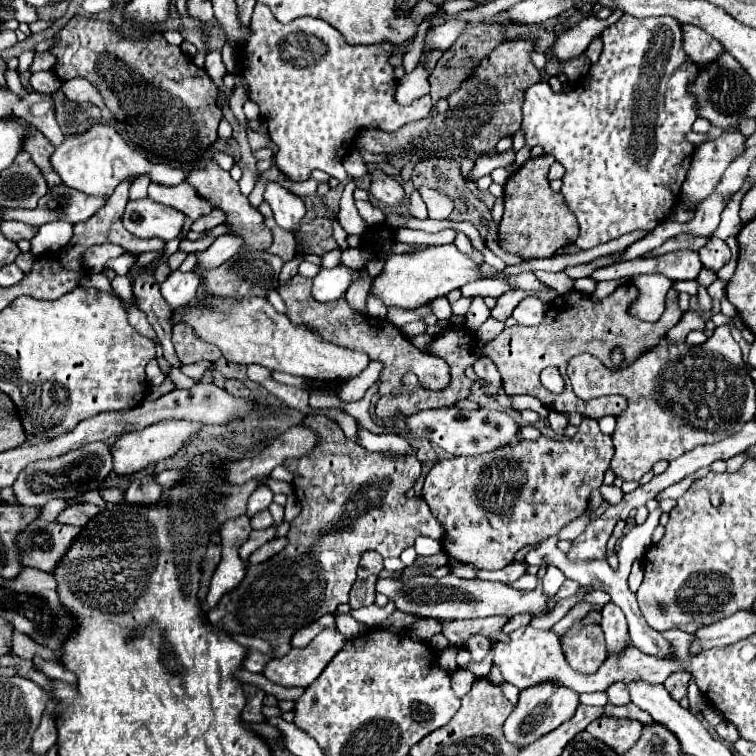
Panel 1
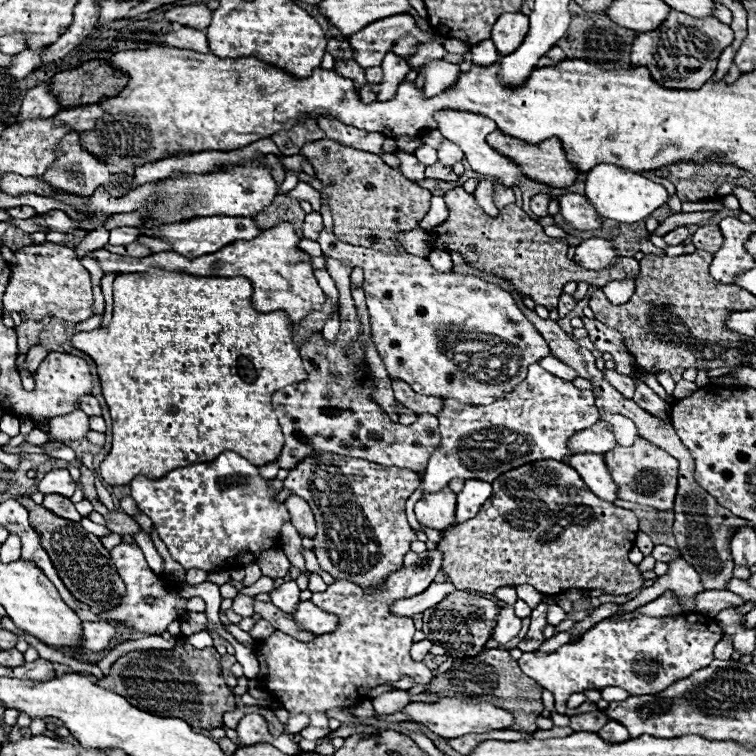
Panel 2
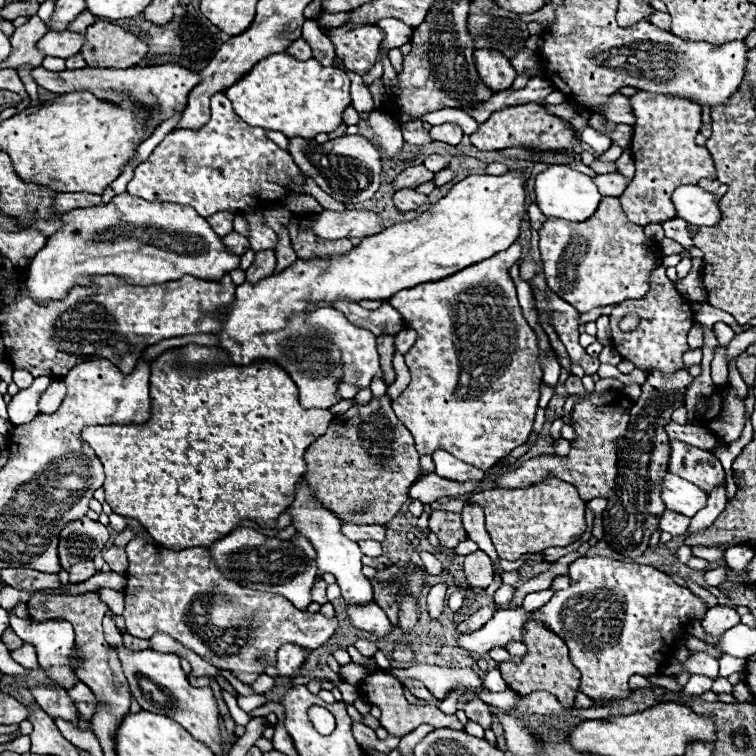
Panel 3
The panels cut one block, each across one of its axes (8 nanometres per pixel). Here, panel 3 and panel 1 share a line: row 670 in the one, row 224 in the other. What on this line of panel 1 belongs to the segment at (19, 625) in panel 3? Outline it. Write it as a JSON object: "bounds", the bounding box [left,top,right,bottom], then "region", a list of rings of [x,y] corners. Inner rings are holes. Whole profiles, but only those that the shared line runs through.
{"bounds":[32,222,72,256],"region":[[[48,222],[38,228],[38,234],[32,238],[32,254],[40,256],[46,252],[62,250],[72,238],[72,224]]]}

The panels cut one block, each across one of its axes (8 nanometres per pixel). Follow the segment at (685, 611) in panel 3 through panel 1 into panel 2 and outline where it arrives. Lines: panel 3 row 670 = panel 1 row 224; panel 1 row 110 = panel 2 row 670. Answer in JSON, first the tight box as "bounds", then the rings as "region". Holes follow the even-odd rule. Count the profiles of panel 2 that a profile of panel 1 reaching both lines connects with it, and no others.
{"bounds":[518,612,722,712],"region":[[[696,612],[664,618],[636,614],[630,620],[602,620],[576,642],[562,644],[552,654],[538,656],[536,652],[524,652],[518,664],[526,676],[554,694],[560,712],[574,692],[584,690],[620,686],[632,696],[662,692],[668,684],[708,666],[714,660],[714,646],[720,640],[722,632],[716,620]]]}

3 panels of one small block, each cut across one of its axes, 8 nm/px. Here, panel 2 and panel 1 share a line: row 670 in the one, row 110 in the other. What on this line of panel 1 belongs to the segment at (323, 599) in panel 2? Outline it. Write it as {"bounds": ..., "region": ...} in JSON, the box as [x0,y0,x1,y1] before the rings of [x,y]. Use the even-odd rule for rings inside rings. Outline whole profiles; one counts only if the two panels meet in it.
{"bounds":[240,2,432,182],"region":[[[260,2],[254,6],[250,28],[252,36],[248,36],[244,48],[240,48],[242,76],[248,82],[250,100],[258,104],[260,118],[268,124],[270,138],[278,146],[276,166],[292,182],[308,180],[316,168],[334,178],[346,178],[342,158],[352,148],[352,140],[360,130],[378,124],[384,132],[396,132],[408,122],[426,118],[430,114],[428,100],[432,98],[428,98],[428,94],[410,106],[400,106],[394,100],[396,78],[394,68],[388,64],[394,48],[392,44],[352,46],[334,26],[312,16],[302,16],[290,24],[280,24],[272,16],[270,8]]]}

